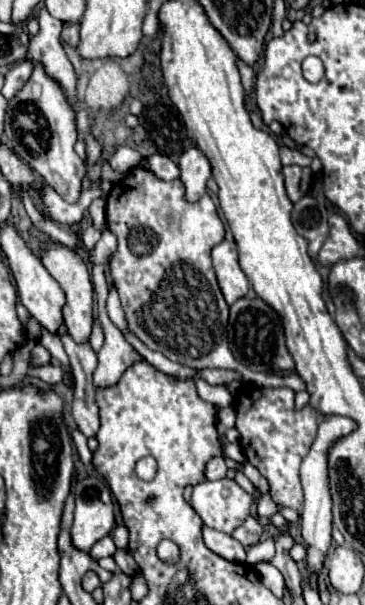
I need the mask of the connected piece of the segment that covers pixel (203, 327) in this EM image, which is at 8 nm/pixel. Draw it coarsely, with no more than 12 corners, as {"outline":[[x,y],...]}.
{"outline":[[134,167],[106,199],[128,327],[194,369],[256,387],[298,375],[234,359],[210,195]]}

